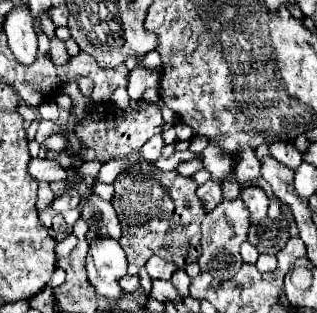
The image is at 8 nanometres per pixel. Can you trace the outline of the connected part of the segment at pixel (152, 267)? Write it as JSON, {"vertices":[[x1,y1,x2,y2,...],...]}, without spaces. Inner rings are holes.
{"vertices":[[150,257,146,263,146,271,152,279,170,279,172,273,176,271,176,265,172,265,160,257]]}

